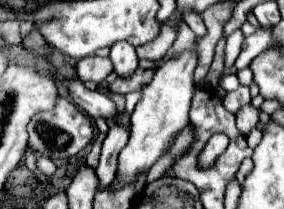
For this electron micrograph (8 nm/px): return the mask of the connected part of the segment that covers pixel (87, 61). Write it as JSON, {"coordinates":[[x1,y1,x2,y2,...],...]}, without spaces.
{"coordinates":[[88,56,76,62,76,74,82,82,96,82,100,84,112,72,112,64,108,58]]}

